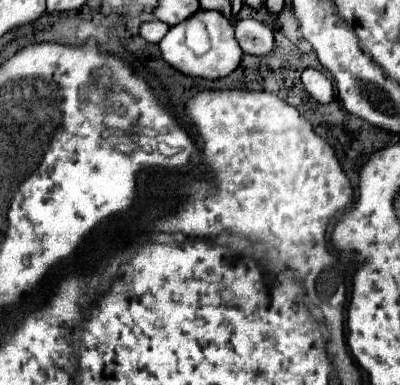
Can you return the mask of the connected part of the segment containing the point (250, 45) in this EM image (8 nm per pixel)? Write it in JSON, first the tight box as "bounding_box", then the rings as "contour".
{"bounding_box":[236,20,274,56],"contour":[[[238,20],[236,40],[246,54],[262,56],[274,48],[274,32],[258,20]]]}

